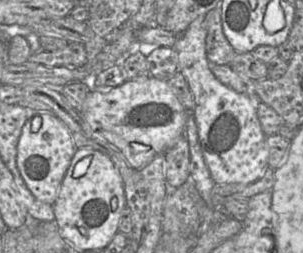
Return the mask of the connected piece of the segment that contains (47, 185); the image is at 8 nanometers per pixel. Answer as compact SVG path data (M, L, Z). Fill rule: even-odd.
M36 113L23 126L17 147L17 167L34 197L54 205L61 183L77 150L65 124L49 113Z

